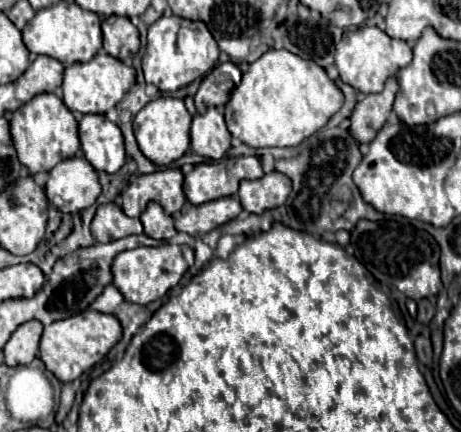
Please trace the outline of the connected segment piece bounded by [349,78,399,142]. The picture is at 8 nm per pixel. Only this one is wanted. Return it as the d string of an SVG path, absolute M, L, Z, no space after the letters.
M389 78L385 82L385 90L379 94L367 94L363 100L357 102L353 114L351 114L351 126L349 132L359 142L371 142L377 134L377 130L387 122L387 116L391 114L391 106L395 100L395 94L399 90L399 84L395 78Z

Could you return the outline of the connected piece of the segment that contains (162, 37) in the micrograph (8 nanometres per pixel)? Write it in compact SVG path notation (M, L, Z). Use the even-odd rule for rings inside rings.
M161 16L149 26L147 50L143 56L143 72L147 84L155 84L161 92L175 92L197 78L207 76L219 58L219 48L209 28L201 20L181 16Z

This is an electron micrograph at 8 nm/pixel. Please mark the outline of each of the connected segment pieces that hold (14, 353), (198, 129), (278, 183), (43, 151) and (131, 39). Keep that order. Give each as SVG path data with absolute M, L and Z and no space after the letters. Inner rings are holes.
M29 320L21 324L9 338L9 342L3 348L5 364L7 366L25 366L29 364L37 352L39 352L39 340L41 340L43 324L39 320Z
M209 108L205 114L197 114L191 124L191 150L209 160L221 160L231 148L231 134L225 126L223 114L217 108Z
M281 172L265 174L259 180L243 180L239 184L239 200L243 210L263 214L265 210L281 206L291 192L291 180Z
M39 94L35 96L35 100L29 100L27 104L23 104L23 108L15 110L11 118L11 136L19 160L33 174L49 172L57 162L73 158L79 150L77 120L71 114L71 110L65 108L63 100L57 98L55 94Z
M109 16L103 24L103 48L131 66L133 56L139 50L139 30L131 24L129 18L123 16Z

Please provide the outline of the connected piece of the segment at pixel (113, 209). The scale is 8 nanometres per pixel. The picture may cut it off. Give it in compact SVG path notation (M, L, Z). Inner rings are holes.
M101 204L91 222L91 234L97 242L111 242L131 234L143 234L139 218L129 218L117 204Z

